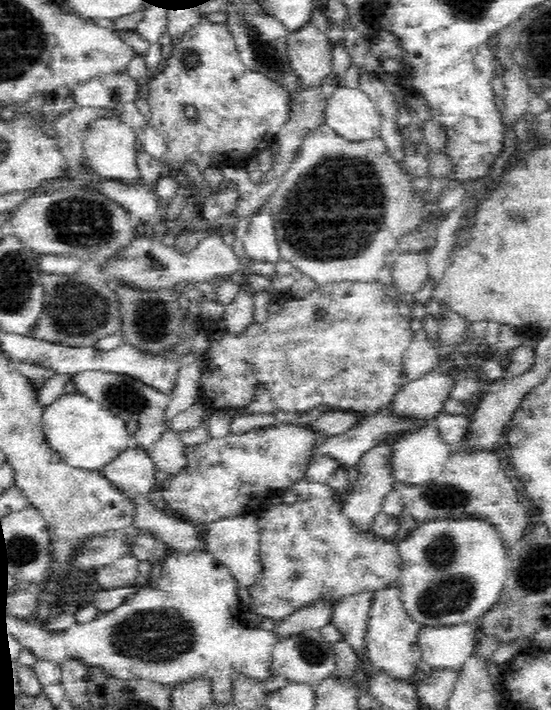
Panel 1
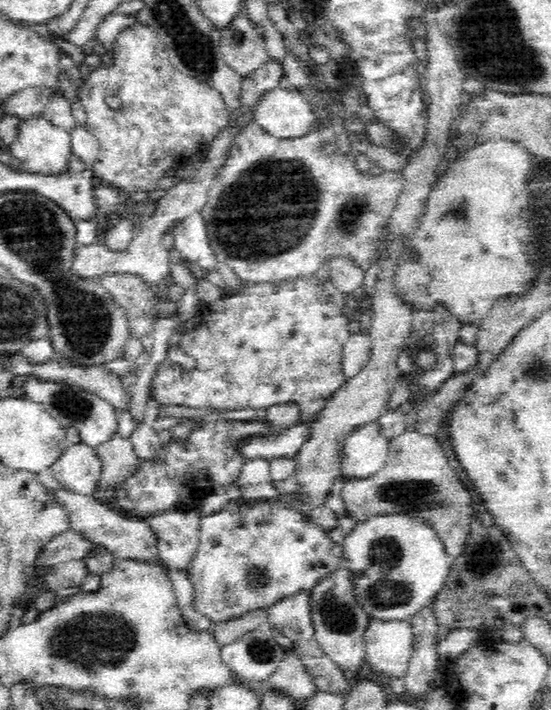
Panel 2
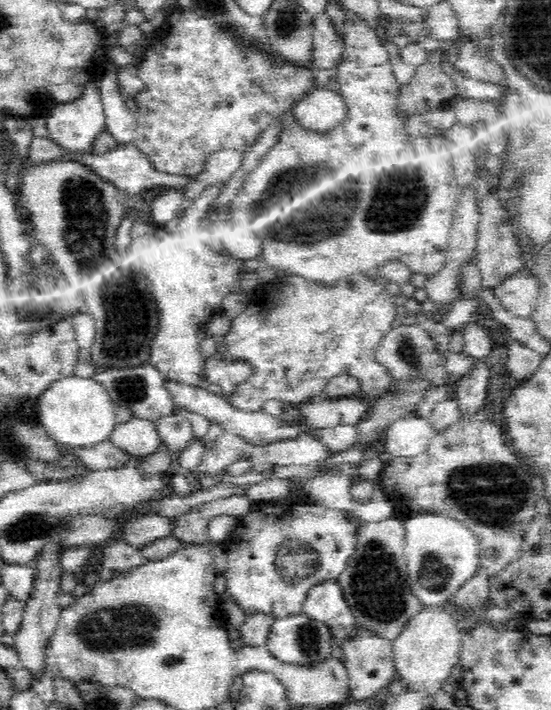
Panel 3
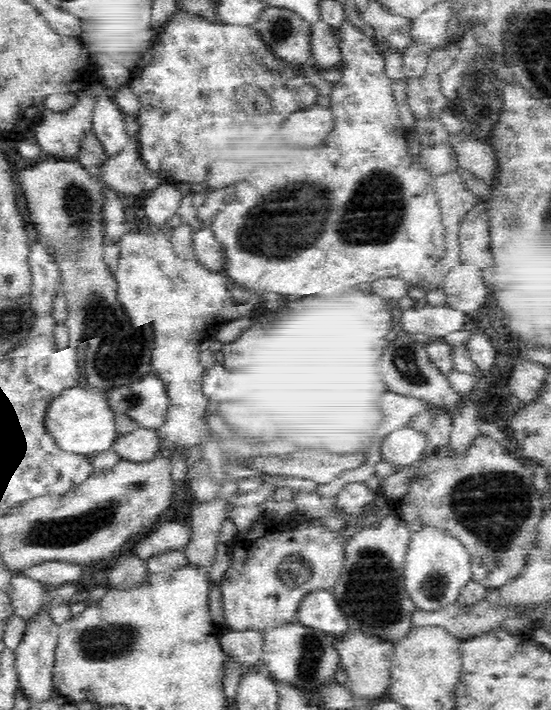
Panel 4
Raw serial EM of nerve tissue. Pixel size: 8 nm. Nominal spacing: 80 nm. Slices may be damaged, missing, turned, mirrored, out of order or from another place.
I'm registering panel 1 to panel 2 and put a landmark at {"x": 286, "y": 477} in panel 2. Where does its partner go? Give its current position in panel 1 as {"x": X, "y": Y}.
{"x": 346, "y": 482}

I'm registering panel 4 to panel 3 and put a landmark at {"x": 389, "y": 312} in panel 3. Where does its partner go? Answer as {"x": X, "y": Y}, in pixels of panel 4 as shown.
{"x": 385, "y": 321}

